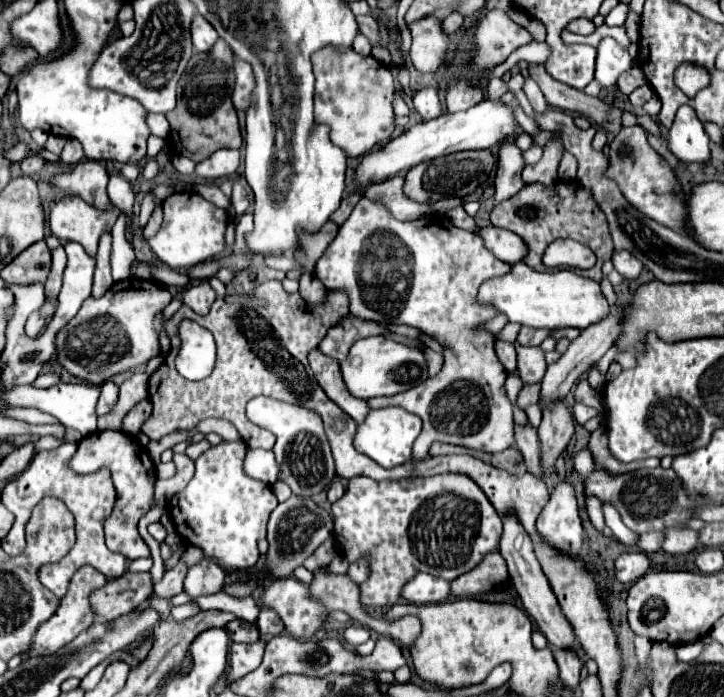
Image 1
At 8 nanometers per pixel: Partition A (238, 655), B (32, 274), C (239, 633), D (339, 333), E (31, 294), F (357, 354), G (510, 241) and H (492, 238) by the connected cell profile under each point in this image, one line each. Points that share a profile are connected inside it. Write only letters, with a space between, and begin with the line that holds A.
A
B
C
D
E
F
G H

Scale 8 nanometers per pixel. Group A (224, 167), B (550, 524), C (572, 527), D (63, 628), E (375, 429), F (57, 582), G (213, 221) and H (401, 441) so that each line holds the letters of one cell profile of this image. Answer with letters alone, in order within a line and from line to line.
A
B C
D
E H
F
G

